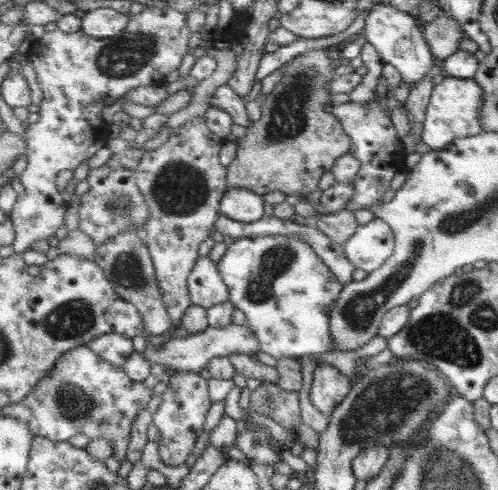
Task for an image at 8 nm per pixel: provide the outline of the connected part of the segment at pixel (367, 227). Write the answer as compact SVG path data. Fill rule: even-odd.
M380 218L372 219L363 225L357 225L355 232L341 245L343 256L358 270L359 275L371 273L383 265L387 258L390 258L394 243L393 235L391 229Z

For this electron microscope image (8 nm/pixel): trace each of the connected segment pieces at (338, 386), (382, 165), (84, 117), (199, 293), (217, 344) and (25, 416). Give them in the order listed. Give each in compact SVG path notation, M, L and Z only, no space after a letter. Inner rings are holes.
M331 365L313 367L312 374L309 400L325 418L329 418L334 406L349 392L351 379Z
M399 81L394 89L389 89L385 96L385 111L382 112L382 106L379 101L373 99L371 102L361 106L351 101L331 106L329 111L333 118L339 122L341 129L350 138L350 149L348 150L358 161L359 168L351 182L353 194L349 201L344 204L344 209L351 213L361 208L373 206L381 199L385 189L389 186L391 178L395 172L400 172L407 168L406 152L400 138L395 134L389 118L389 113L403 105L407 98L410 86L405 81Z
M144 7L142 12L131 16L127 29L114 38L94 38L85 34L83 30L67 33L57 28L34 41L25 58L33 64L43 98L38 112L41 118L26 129L29 146L26 152L28 164L18 176L25 191L18 194L11 214L16 230L16 239L12 244L16 254L23 256L33 242L47 241L51 236L54 237L55 232L65 224L68 204L61 196L57 183L58 174L64 170L73 171L79 168L79 164L86 158L107 147L108 140L114 136L114 132L111 131L111 126L101 119L103 108L115 104L119 98L135 88L165 85L165 76L181 66L185 54L190 53L191 28L187 18L187 14L175 8Z
M199 257L194 272L188 278L193 305L209 308L228 300L228 290L219 276L215 262Z
M229 323L227 326L219 328L207 325L201 332L191 334L185 338L171 339L164 345L147 345L143 353L149 362L160 364L169 372L187 371L198 373L203 368L206 368L210 358L227 356L233 353L254 356L258 351L257 339L245 323L243 325Z
M85 345L63 354L57 365L39 381L33 393L21 402L1 409L1 414L26 422L35 437L70 441L84 434L91 440L110 440L115 460L123 463L127 458L133 420L151 400L152 389L131 378L123 367L113 366Z

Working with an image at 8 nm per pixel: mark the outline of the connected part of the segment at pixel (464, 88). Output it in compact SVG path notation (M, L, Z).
M445 76L438 84L432 85L430 97L424 112L424 122L420 132L420 142L433 150L443 149L455 138L475 136L482 132L479 128L478 108L481 89L471 78Z

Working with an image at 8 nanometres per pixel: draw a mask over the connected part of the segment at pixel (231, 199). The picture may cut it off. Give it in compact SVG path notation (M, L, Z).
M227 187L218 206L223 216L235 222L255 222L264 215L263 204L258 194L245 187Z

